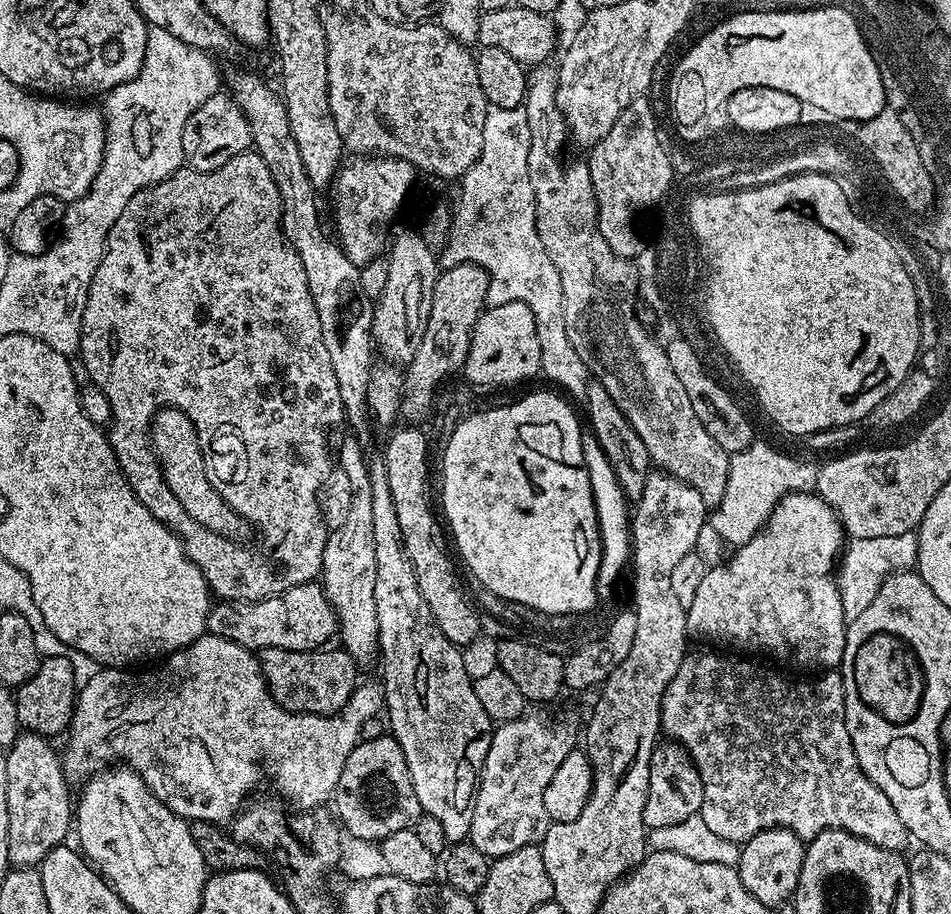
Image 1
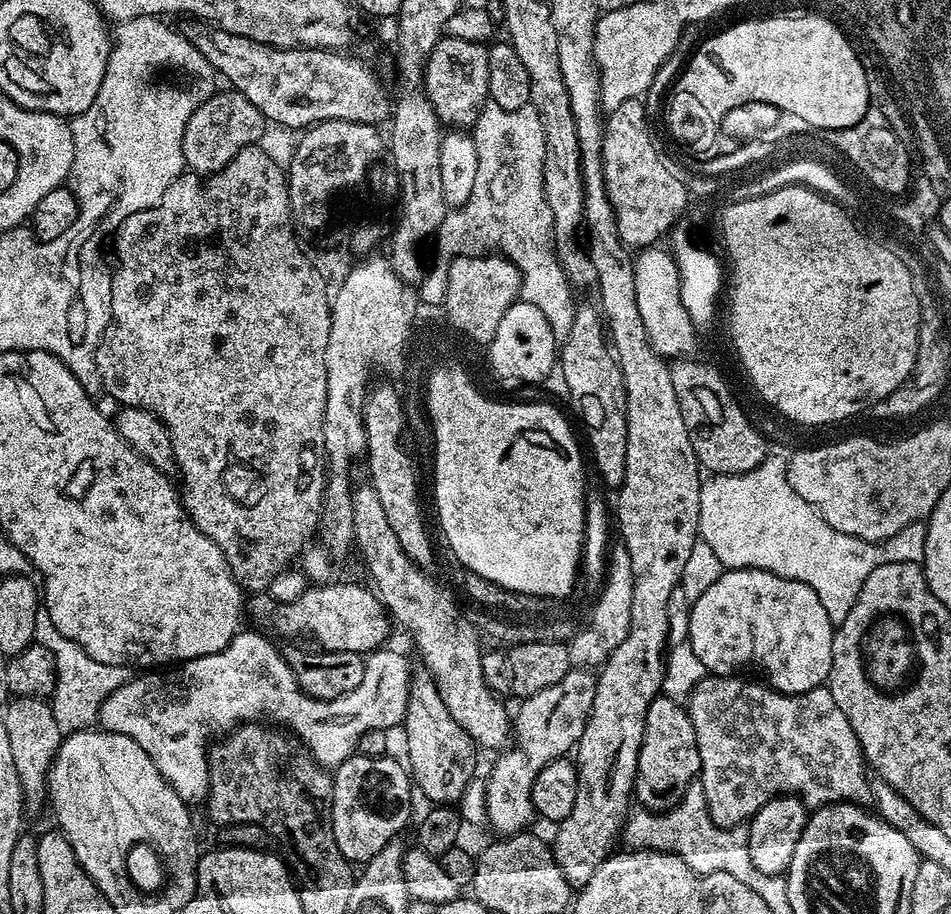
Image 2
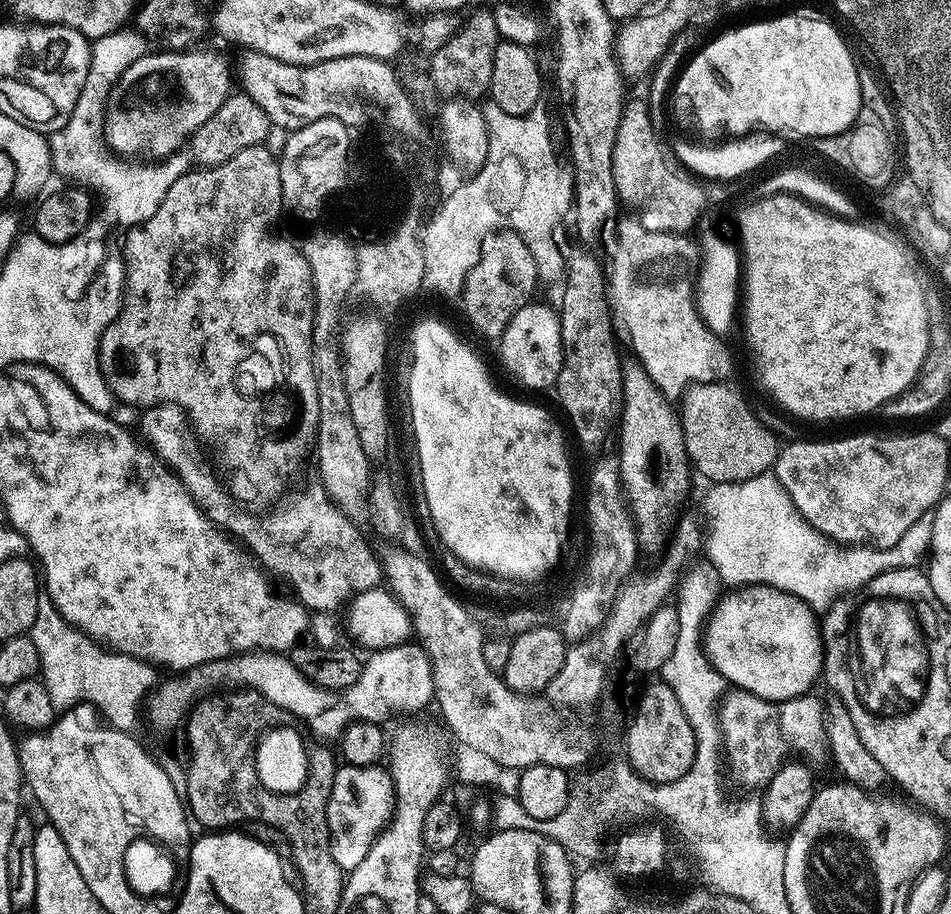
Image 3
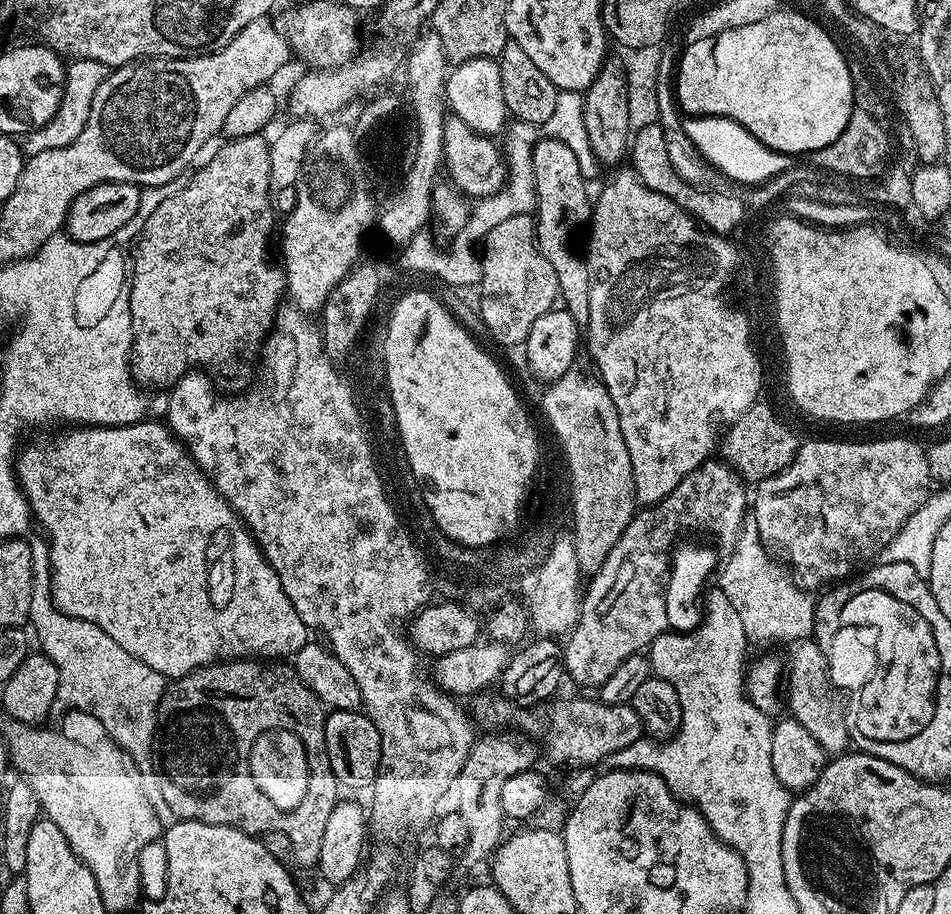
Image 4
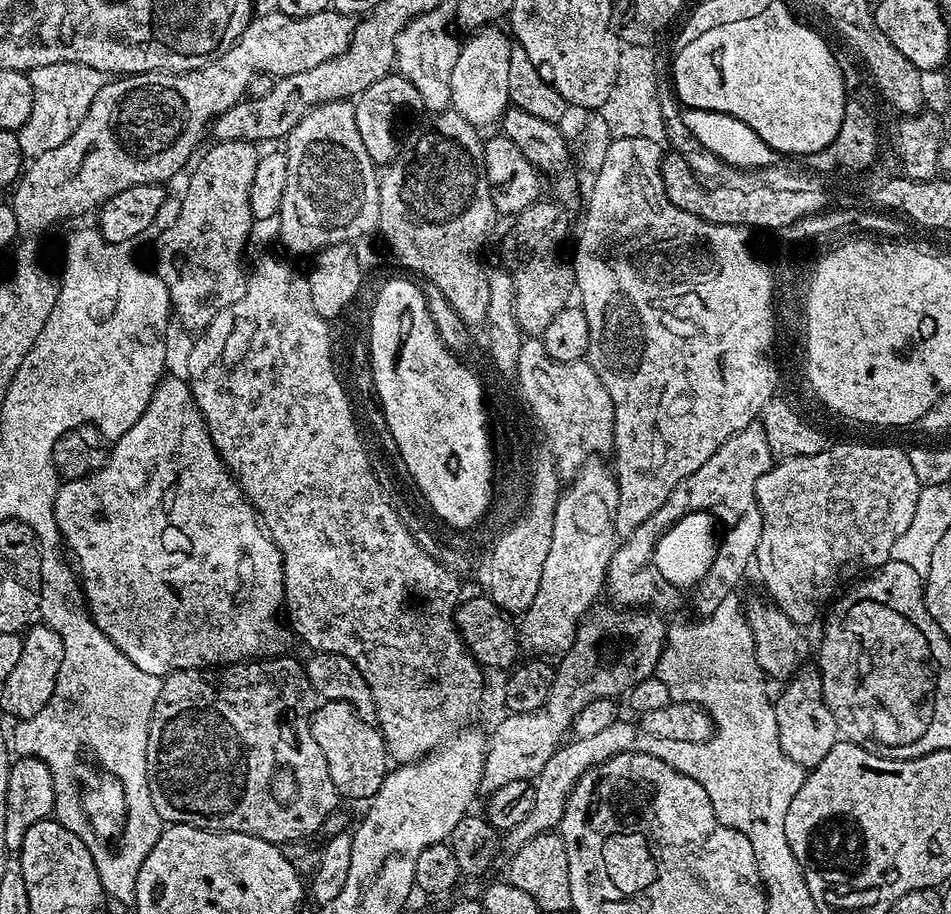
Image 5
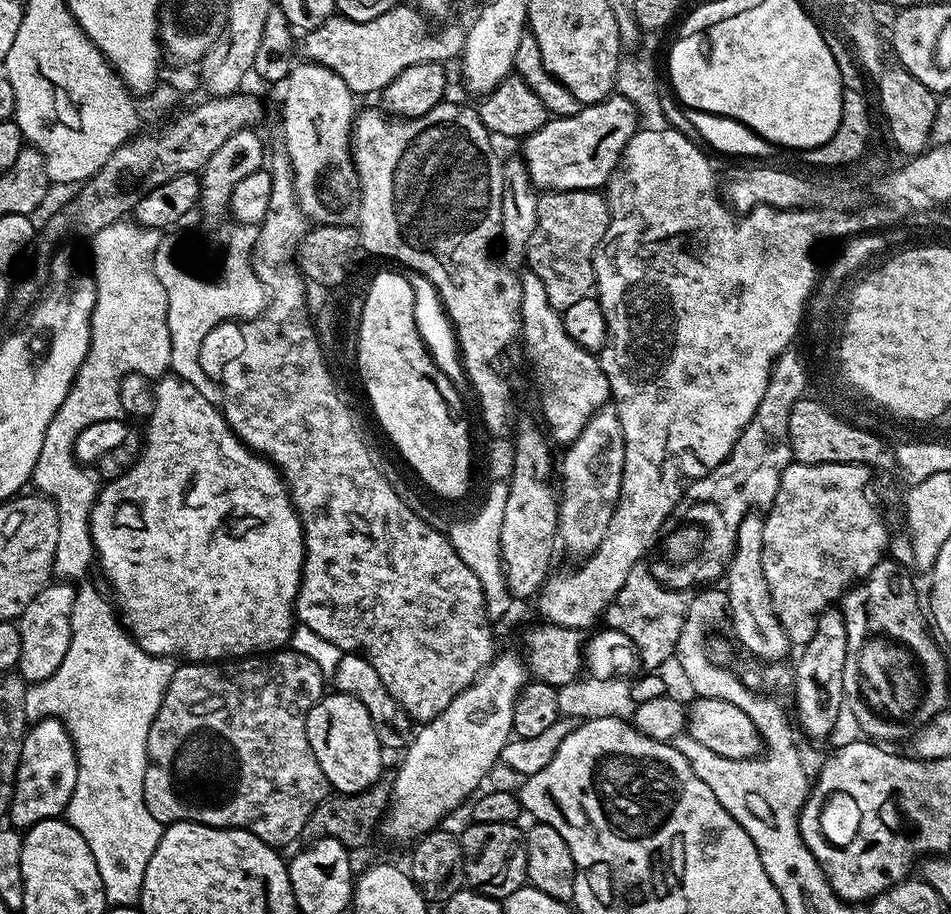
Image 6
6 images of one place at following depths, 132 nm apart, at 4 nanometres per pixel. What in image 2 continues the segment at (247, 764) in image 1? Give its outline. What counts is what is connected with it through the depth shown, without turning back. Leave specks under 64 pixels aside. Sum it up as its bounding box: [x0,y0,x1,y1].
[98,630,414,806]

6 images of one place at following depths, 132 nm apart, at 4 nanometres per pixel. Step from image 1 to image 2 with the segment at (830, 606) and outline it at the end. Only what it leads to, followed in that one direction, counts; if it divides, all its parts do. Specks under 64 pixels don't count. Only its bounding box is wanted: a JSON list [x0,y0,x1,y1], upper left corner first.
[686,568,834,694]

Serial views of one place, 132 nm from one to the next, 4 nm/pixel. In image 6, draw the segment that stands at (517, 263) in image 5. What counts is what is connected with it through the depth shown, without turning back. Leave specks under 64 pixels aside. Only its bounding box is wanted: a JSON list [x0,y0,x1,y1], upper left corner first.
[526,191,609,314]

